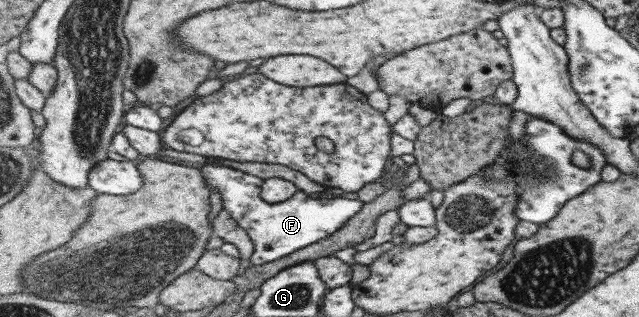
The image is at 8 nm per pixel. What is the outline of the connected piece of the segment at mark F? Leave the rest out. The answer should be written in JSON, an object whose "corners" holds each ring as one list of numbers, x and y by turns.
{"corners":[[213,163,200,167,203,170,203,174,207,177,206,183,208,183,208,187,220,194,222,204,224,208,230,212,232,219,236,220,238,225,247,231,254,246,254,251,249,260,254,265,274,262,292,253,296,253,302,248,306,248,307,246,316,244,316,242,320,242,320,240,328,238,328,236,334,234,334,232,338,232,342,226,346,225,348,220,354,218,354,216,364,208,365,204,365,202,360,199,353,200,343,197,320,199,312,198,311,196,310,198,308,194,301,190,298,194,294,194,293,198,286,200,286,202,270,204,266,202,261,195,264,179]]}

